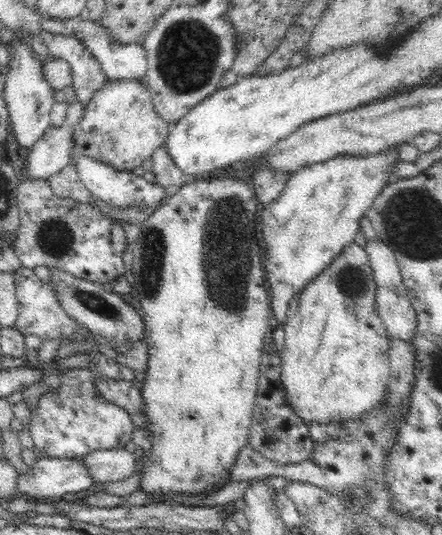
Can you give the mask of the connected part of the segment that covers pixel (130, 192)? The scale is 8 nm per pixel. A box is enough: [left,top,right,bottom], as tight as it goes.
[73,156,169,210]

